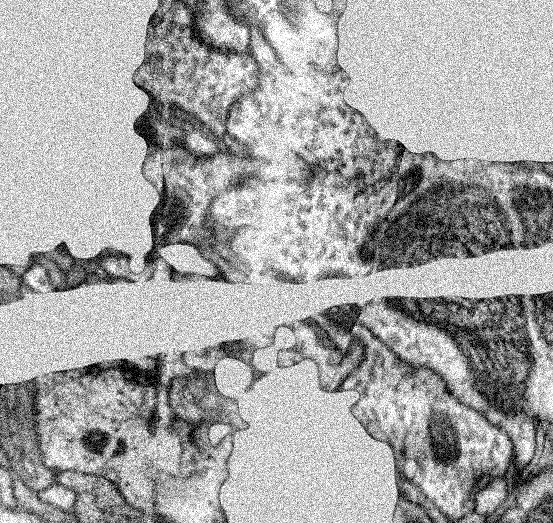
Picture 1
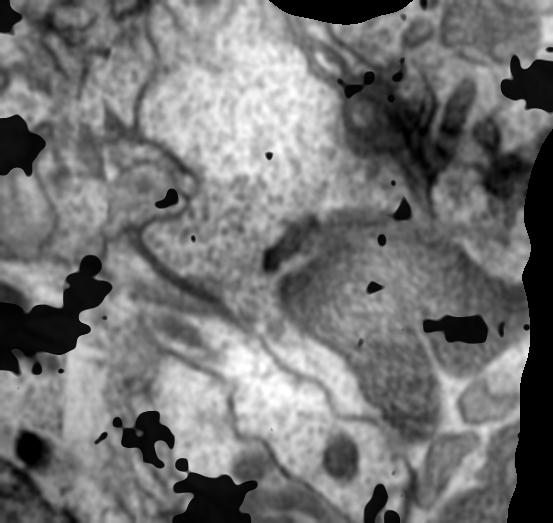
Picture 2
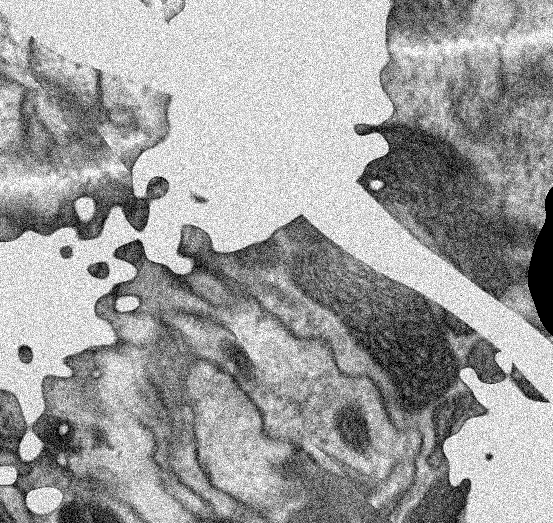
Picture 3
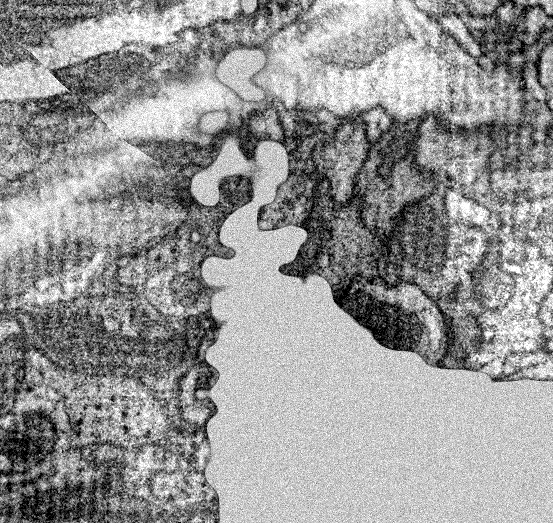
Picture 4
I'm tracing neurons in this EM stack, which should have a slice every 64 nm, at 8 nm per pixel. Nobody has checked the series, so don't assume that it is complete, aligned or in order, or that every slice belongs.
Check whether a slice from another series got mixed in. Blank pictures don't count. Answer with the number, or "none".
4

